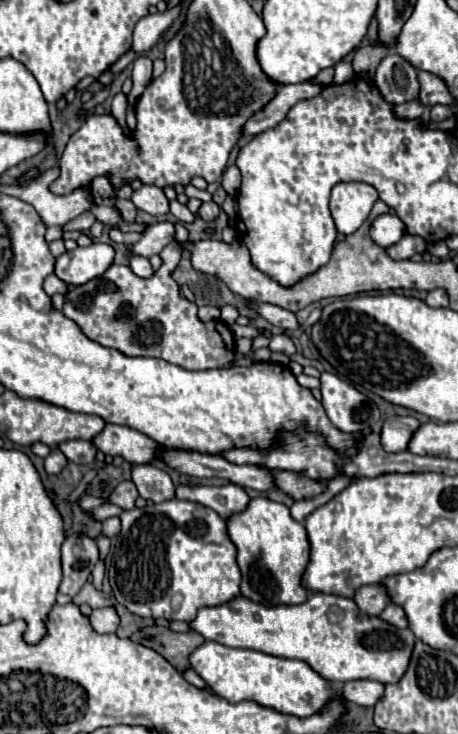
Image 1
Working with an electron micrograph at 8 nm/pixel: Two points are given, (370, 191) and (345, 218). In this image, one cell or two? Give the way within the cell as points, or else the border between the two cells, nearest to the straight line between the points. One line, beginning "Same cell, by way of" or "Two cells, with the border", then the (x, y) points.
Same cell, by way of (353, 212)

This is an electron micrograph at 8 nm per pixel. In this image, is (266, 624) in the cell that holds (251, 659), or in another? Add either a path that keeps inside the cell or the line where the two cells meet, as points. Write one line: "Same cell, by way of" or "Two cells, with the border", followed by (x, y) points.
Two cells, with the border (205, 641), (213, 640), (214, 642), (222, 643), (224, 646), (259, 650), (272, 656), (279, 656), (280, 658), (303, 660), (308, 666)

